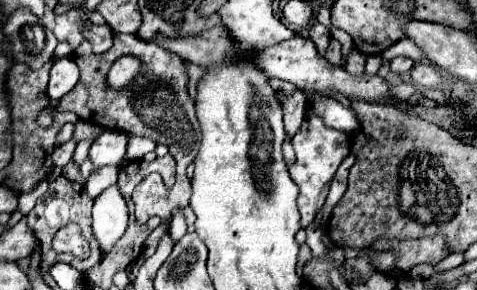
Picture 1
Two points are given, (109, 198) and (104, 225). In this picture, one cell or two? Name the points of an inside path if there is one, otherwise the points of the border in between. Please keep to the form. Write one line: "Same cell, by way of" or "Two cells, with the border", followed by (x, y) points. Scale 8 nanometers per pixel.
Same cell, by way of (104, 212)

